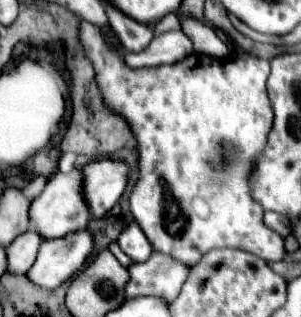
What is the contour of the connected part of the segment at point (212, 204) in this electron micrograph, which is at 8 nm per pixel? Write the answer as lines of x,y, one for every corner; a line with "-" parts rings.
81,22
81,44
85,48
85,54
89,56
89,60
93,62
95,66
95,72
97,72
97,84
99,84
99,90
107,102
107,106
111,106
111,110
115,110
117,114
125,116
133,134
135,134
135,140
137,140
137,146
139,146
139,182
137,186
133,188
131,192
131,214
135,216
137,224
141,226
141,230
147,234
147,238
151,240
153,244
153,250
157,252
163,252
163,254
169,254
173,258
179,258
181,262
187,262
187,266
193,266
195,262
201,260
201,256
213,248
223,248
223,242
227,242
227,248
237,248
237,250
247,250
259,258
263,258
265,262
279,262
285,258
285,240
273,232
271,228
267,228
263,224
263,206
259,206
259,202
255,202
251,198
251,188
249,188
249,178
251,178
251,172
255,170
257,166
257,160
259,156
263,154
263,148
267,144
267,134
273,126
273,110
271,110
271,102
267,98
267,88
265,88
265,82
269,78
269,62
267,60
261,60
253,54
241,54
237,58
225,58
225,60
219,60
219,58
211,58
211,56
205,56
205,54
193,54
193,56
187,56
175,64
167,64
167,66
155,66
155,68
129,68
123,60
123,46
121,44
113,44
111,38
115,38
115,34
111,34
109,28
105,26
95,26
91,22

